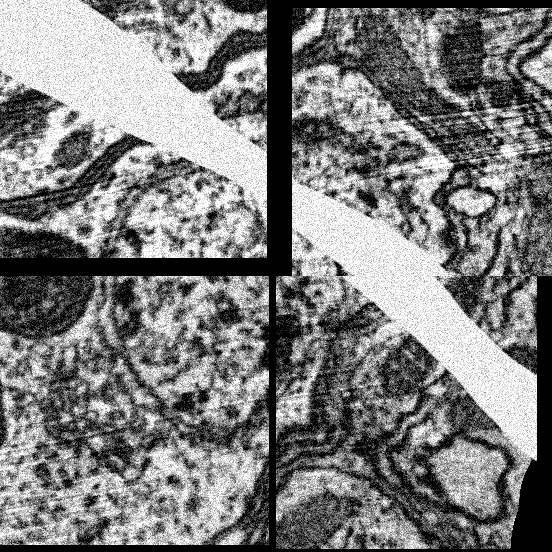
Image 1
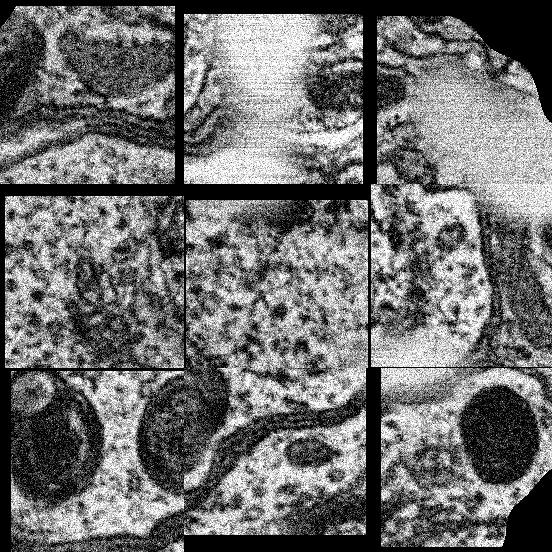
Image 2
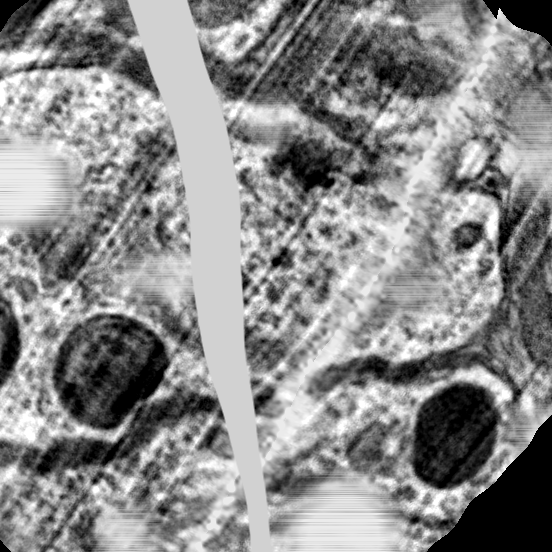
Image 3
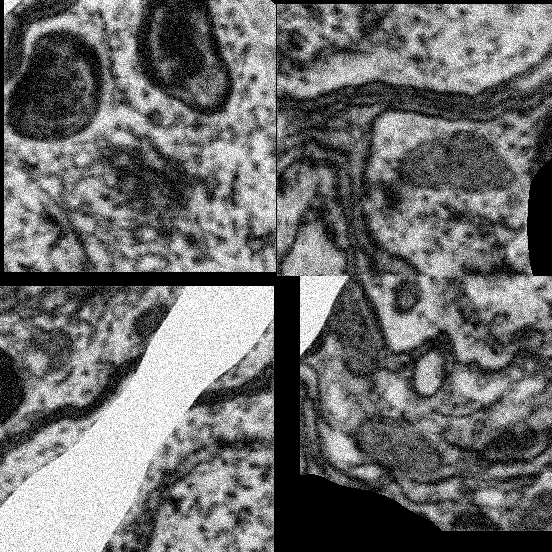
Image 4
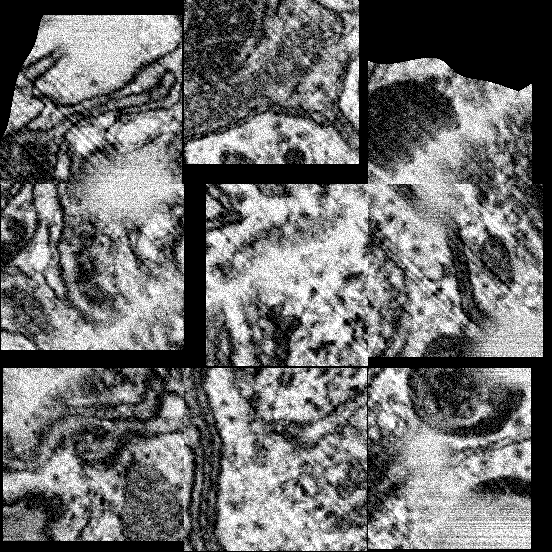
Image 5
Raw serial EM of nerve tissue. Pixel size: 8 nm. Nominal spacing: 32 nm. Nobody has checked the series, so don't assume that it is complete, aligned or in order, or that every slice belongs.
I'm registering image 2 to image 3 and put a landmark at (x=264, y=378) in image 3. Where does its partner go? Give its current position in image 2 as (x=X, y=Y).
(x=295, y=392)

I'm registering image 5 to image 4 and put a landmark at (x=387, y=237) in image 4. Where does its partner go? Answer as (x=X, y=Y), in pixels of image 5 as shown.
(x=66, y=443)

